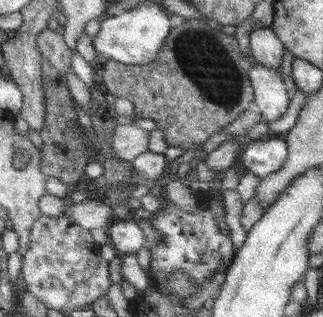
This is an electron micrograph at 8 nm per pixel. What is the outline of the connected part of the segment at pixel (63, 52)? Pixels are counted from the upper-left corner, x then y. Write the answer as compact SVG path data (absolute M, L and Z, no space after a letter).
M47 29L40 34L38 40L43 57L48 59L52 66L58 68L63 73L73 72L73 49L65 40L65 34L62 29Z

